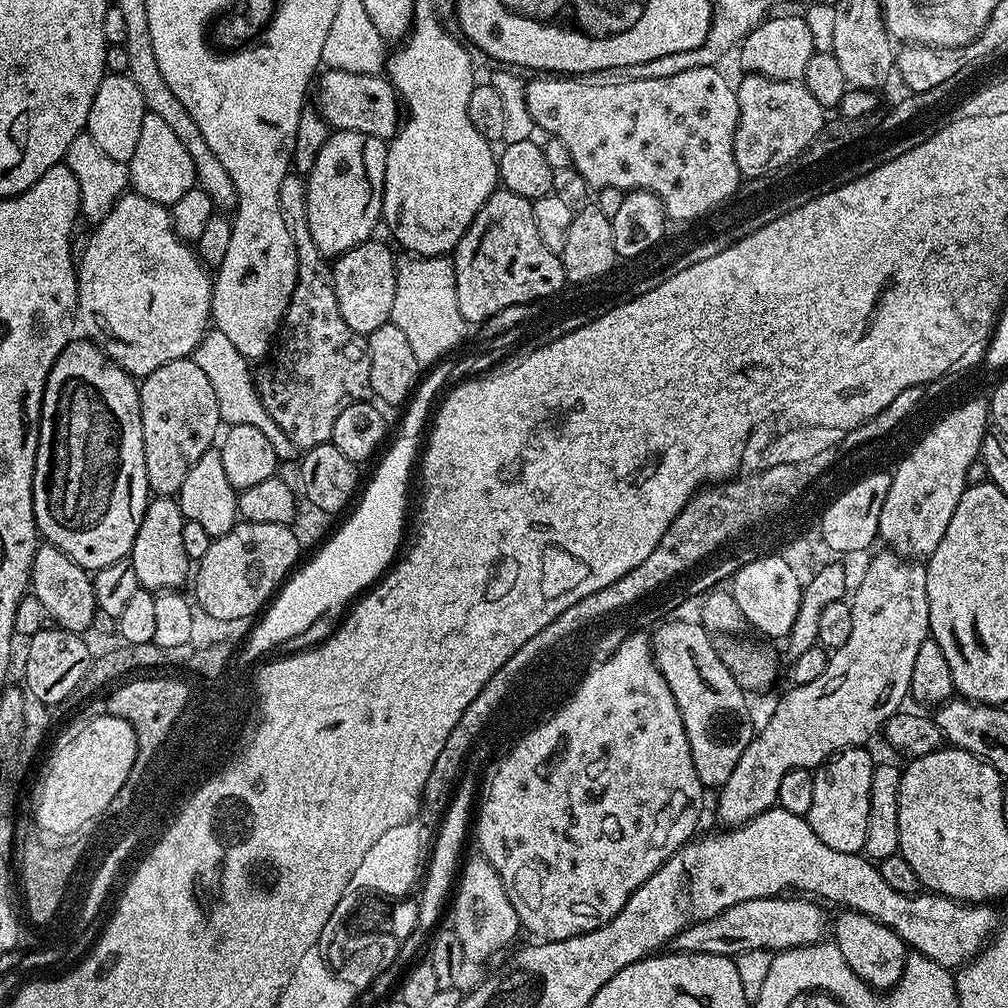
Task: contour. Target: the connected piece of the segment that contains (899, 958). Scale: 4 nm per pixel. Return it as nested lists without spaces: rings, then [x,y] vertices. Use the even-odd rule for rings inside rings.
[[[844,910],[839,913],[841,916],[834,920],[834,942],[838,950],[842,950],[842,958],[846,958],[846,966],[877,990],[887,990],[894,987],[902,978],[904,973],[904,962],[908,959],[910,952],[904,940],[898,938],[890,926],[879,924],[874,918],[870,918],[861,912]]]

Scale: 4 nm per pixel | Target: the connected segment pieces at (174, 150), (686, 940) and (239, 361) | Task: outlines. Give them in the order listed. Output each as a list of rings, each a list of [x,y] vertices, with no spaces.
[[[153,112],[144,113],[138,144],[127,165],[131,191],[137,192],[142,198],[150,198],[150,202],[171,206],[178,202],[178,198],[182,198],[182,194],[186,194],[186,190],[195,188],[198,184],[194,162],[186,151],[186,146],[182,146],[178,134],[170,130],[170,125]]]
[[[783,895],[754,898],[750,902],[738,902],[738,906],[730,906],[722,910],[722,914],[714,914],[714,918],[706,918],[702,922],[684,928],[672,939],[670,948],[673,952],[697,952],[698,954],[718,954],[719,956],[736,957],[746,950],[767,950],[770,953],[785,952],[788,948],[797,948],[807,944],[819,944],[825,939],[824,931],[829,931],[830,920],[824,917],[821,905],[812,898],[796,898],[800,900],[784,900]]]
[[[215,327],[209,330],[202,338],[202,342],[198,342],[190,358],[206,373],[210,386],[214,386],[214,398],[218,398],[221,425],[254,426],[257,430],[262,430],[262,434],[266,434],[268,441],[274,445],[277,461],[293,460],[296,462],[301,459],[302,449],[294,446],[294,442],[290,442],[290,438],[280,429],[278,422],[270,418],[266,406],[260,400],[260,393],[254,383],[254,372],[252,376],[251,370],[248,369],[251,368],[250,362],[242,354],[238,354],[234,342],[230,342],[230,338],[222,334],[222,330]]]

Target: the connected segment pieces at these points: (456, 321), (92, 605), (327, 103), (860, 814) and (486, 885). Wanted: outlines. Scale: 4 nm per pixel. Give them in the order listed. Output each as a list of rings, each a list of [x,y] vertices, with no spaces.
[[[418,256],[408,258],[396,270],[396,289],[394,290],[394,310],[391,323],[406,334],[410,347],[414,350],[414,358],[422,366],[432,366],[441,358],[447,357],[447,352],[464,336],[466,325],[458,310],[458,294],[456,293],[456,270],[451,259],[442,256]]]
[[[44,542],[37,547],[32,559],[30,592],[42,606],[46,606],[48,619],[55,627],[81,634],[91,629],[91,620],[97,610],[92,576],[53,544]]]
[[[328,68],[319,73],[318,83],[314,88],[314,100],[315,96],[320,103],[320,117],[326,121],[329,129],[370,134],[385,142],[391,140],[398,131],[398,97],[396,87],[387,75],[350,74],[350,70]]]
[[[867,747],[842,748],[814,772],[814,798],[806,817],[808,825],[830,850],[863,853],[866,822],[870,822],[870,778],[876,764]]]
[[[483,854],[475,855],[468,861],[463,861],[458,872],[458,883],[454,888],[454,899],[450,904],[450,926],[458,934],[458,942],[462,942],[464,958],[468,962],[490,959],[515,938],[516,932],[521,931],[520,919],[510,902],[502,878]]]

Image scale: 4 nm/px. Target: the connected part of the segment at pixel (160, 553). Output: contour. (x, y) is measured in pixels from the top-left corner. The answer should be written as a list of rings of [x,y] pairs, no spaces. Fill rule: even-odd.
[[[156,498],[144,511],[142,526],[132,543],[130,559],[134,574],[142,588],[149,590],[176,590],[180,583],[190,576],[190,561],[182,547],[182,526],[184,515],[179,503],[172,498]],[[189,567],[189,568],[188,568]]]

